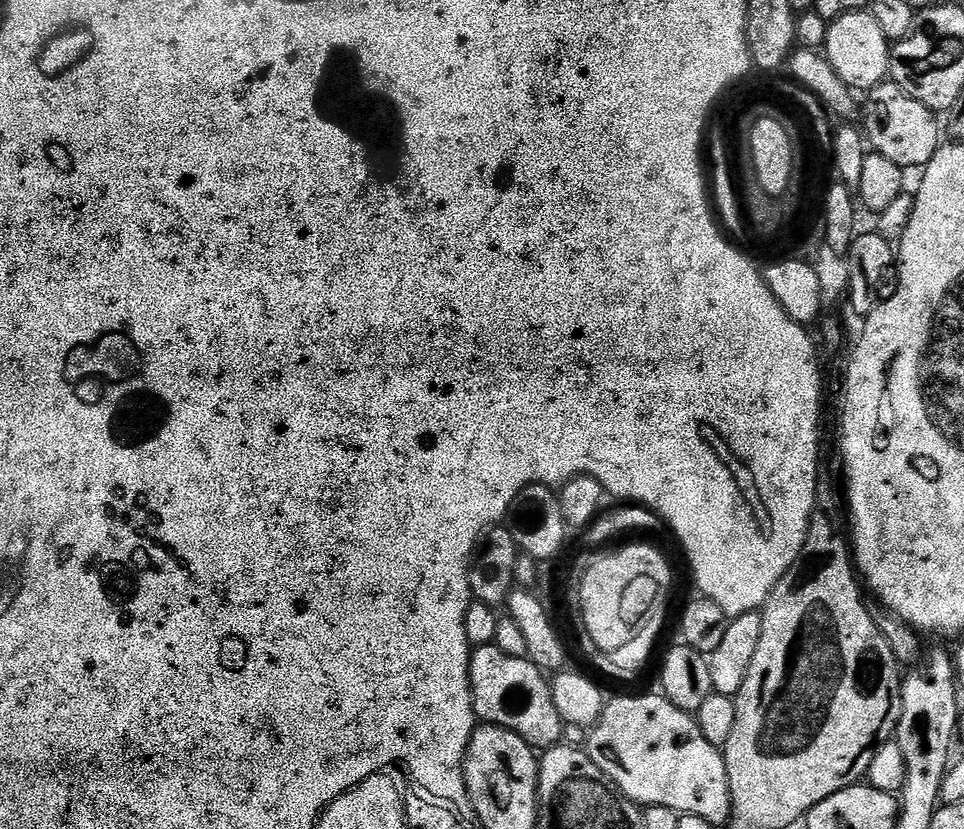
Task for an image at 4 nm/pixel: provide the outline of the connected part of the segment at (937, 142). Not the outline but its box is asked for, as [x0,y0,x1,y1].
[862,82,942,169]

